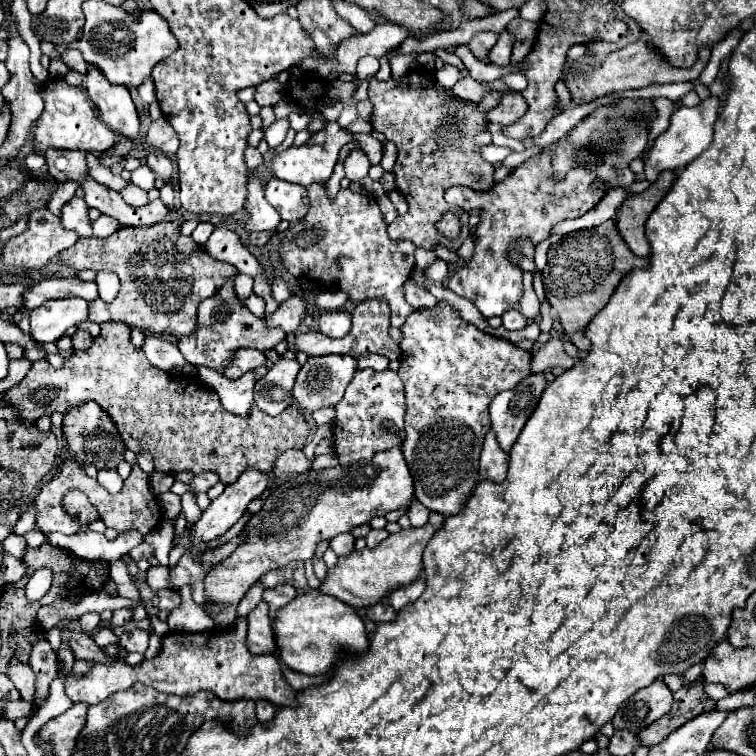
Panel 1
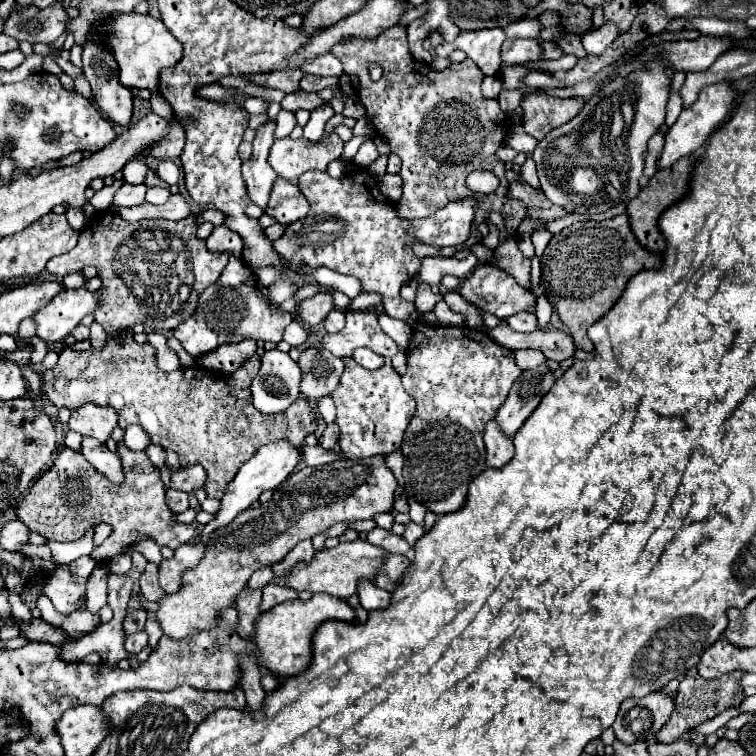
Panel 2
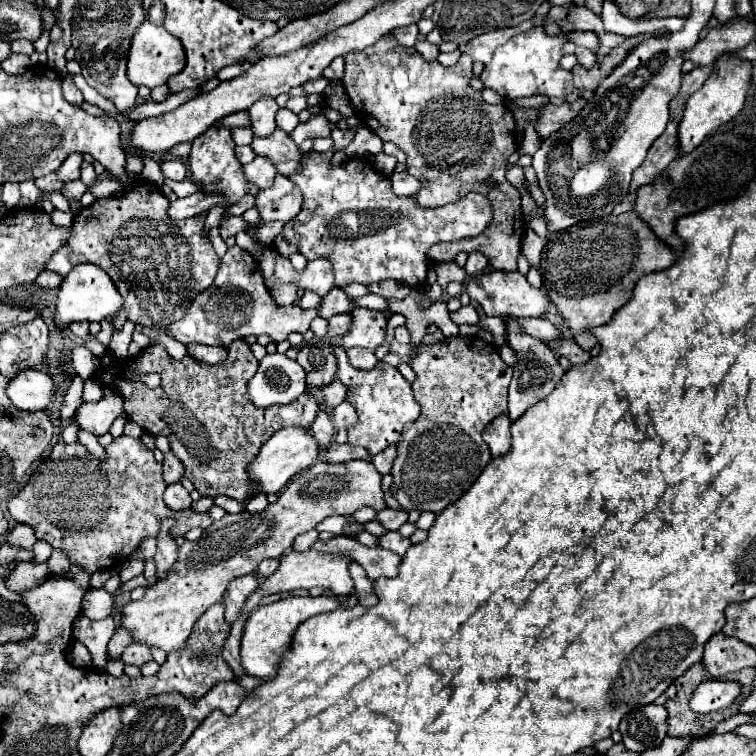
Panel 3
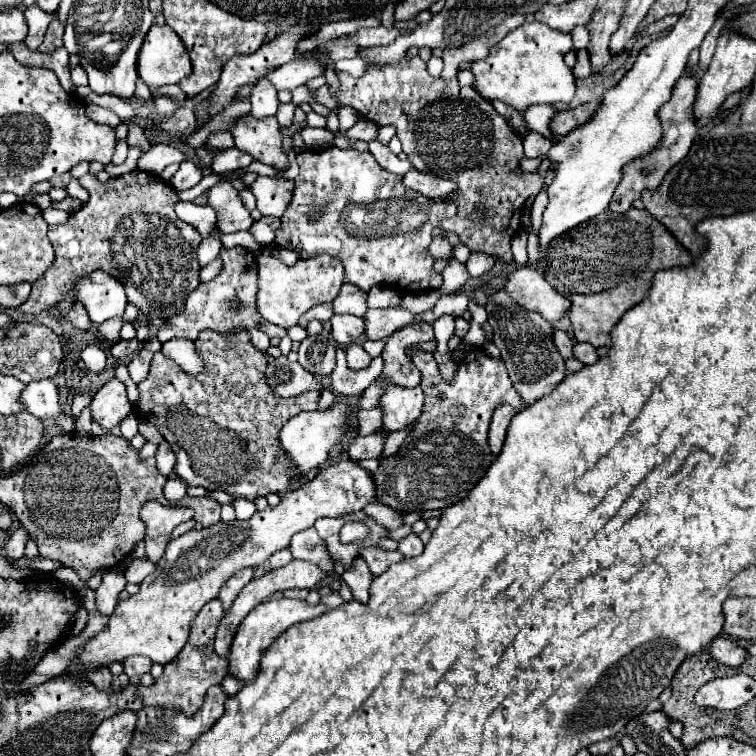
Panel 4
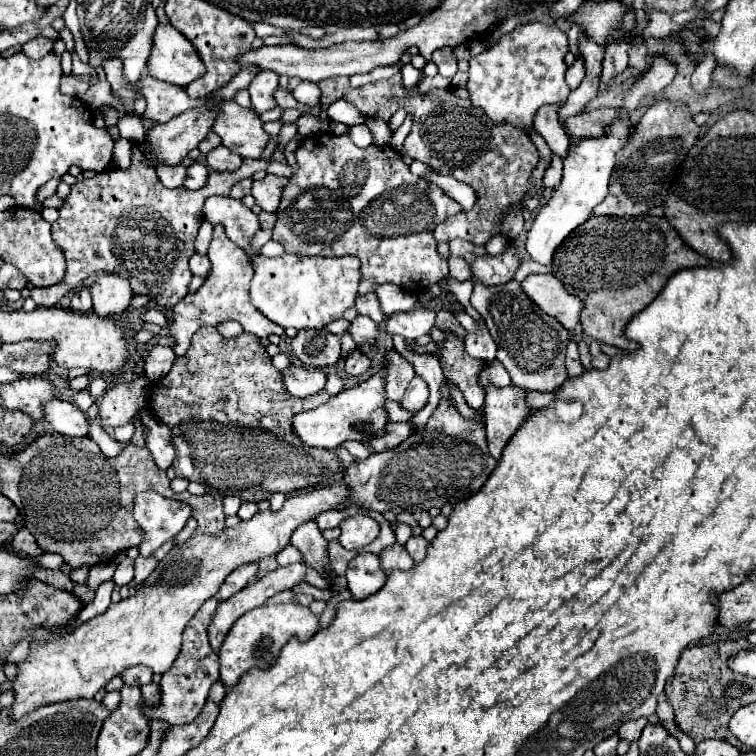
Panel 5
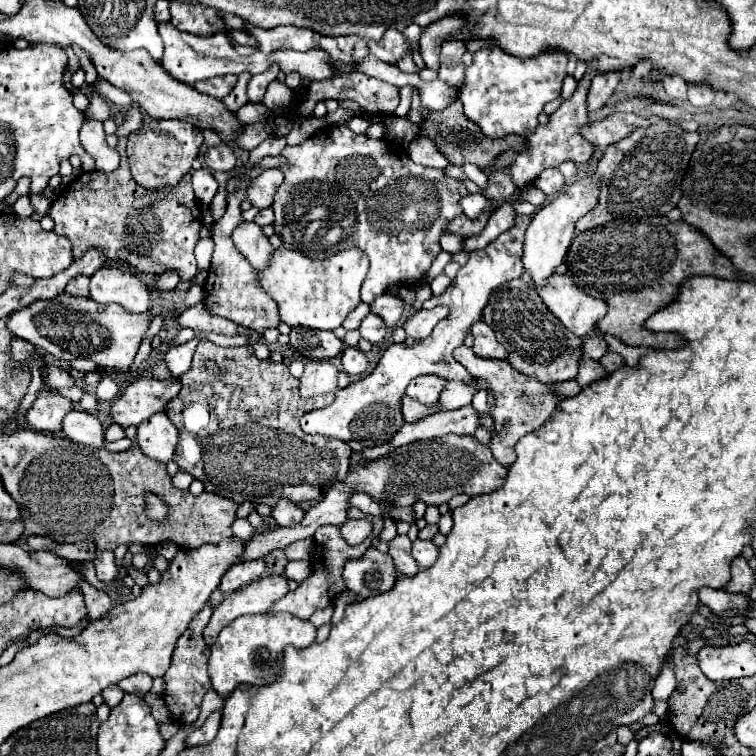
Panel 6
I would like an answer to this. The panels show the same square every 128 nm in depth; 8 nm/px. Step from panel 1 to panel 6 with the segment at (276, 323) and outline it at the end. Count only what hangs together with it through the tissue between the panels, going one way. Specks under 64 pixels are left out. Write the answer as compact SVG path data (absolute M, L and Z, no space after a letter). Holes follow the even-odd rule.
M384 294L384 296L378 296L370 304L370 312L378 314L388 328L394 328L398 324L398 320L400 320L402 312L404 312L404 302L390 296L390 294Z

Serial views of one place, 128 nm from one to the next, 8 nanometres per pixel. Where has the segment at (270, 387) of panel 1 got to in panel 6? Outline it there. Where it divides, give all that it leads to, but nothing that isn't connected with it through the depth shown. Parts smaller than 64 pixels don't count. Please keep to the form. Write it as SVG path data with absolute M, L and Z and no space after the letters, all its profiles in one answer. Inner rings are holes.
M308 362L304 366L304 376L300 378L300 396L310 398L310 396L318 396L324 392L336 392L336 376L338 376L338 368L332 362Z

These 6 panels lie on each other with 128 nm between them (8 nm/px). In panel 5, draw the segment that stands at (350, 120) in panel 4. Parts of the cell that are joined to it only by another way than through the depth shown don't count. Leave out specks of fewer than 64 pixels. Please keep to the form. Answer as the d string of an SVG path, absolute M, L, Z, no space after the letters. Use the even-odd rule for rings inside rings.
M348 126L348 138L352 138L358 146L370 146L372 144L372 134L368 126Z

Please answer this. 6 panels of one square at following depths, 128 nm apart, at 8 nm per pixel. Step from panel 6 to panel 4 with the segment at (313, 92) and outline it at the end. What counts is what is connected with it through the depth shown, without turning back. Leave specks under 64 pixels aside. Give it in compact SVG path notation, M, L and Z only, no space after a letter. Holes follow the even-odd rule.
M404 56L398 64L370 64L366 68L366 74L360 78L352 78L346 72L338 72L340 78L340 94L334 98L332 94L324 94L322 90L316 92L316 102L334 110L336 102L352 106L356 112L360 112L362 118L376 122L378 126L394 126L396 136L402 142L402 150L408 154L410 160L420 158L424 160L424 172L432 176L440 176L446 180L452 180L458 184L456 192L442 198L446 202L454 202L458 206L460 216L464 218L472 208L484 204L488 212L486 222L470 222L470 232L464 244L472 252L484 252L490 256L496 256L500 262L514 264L510 242L514 234L520 230L520 218L524 210L524 202L530 196L536 196L542 186L544 178L536 174L522 174L516 176L514 168L520 168L520 158L524 156L522 150L522 138L512 130L508 120L500 116L488 100L480 98L480 94L472 88L466 88L466 96L462 96L462 90L458 86L458 78L442 78L442 76L430 76L426 62L420 56Z

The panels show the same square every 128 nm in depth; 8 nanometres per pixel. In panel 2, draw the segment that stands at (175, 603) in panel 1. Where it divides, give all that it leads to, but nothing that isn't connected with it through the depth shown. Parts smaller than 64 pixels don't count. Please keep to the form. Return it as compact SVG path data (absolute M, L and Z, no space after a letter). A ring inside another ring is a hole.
M146 564L142 576L140 576L140 588L142 588L142 594L146 596L146 600L150 602L160 602L164 598L164 590L160 588L158 580L156 580L156 564Z

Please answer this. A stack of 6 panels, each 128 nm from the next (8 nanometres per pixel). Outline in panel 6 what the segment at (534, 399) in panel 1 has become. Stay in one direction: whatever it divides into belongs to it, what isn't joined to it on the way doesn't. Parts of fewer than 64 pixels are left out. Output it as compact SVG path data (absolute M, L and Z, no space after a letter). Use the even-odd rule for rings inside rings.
M520 278L502 284L490 294L482 318L494 330L498 342L506 348L508 364L520 374L532 376L542 384L554 384L576 378L578 360L582 356L582 338L578 340L572 332L568 332L560 324L560 320L544 306L536 290L524 284Z

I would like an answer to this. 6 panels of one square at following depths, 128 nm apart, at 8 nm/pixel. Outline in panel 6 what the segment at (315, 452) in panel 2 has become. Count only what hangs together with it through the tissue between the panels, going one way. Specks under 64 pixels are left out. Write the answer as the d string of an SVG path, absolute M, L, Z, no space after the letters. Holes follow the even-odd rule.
M464 406L460 410L452 412L440 412L426 416L416 422L406 422L402 428L392 436L390 446L398 448L416 440L426 440L426 438L438 438L444 434L474 434L478 426L478 414L472 406Z

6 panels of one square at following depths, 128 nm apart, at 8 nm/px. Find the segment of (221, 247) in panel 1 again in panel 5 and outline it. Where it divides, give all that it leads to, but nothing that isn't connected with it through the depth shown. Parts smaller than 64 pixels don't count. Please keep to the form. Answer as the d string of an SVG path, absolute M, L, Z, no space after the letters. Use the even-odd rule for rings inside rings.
M212 196L212 204L204 204L204 218L212 224L224 224L228 238L246 252L250 250L248 238L260 230L258 216L232 196Z

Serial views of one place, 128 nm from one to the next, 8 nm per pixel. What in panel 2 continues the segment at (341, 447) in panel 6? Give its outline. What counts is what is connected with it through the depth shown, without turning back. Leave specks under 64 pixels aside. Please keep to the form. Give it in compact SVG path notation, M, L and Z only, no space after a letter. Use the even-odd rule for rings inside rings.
M118 330L112 336L108 336L102 350L96 350L96 348L90 348L86 352L64 350L60 354L58 364L52 370L46 370L42 374L42 390L56 408L70 408L70 410L76 410L86 402L92 402L98 406L110 406L110 402L108 402L110 394L112 392L122 394L126 404L118 412L118 426L122 430L126 430L130 424L138 424L148 432L148 436L154 444L162 446L164 450L166 448L174 450L184 468L194 466L194 464L204 466L208 472L206 492L210 498L220 500L226 486L232 482L232 478L240 470L240 464L250 460L256 454L258 446L278 442L278 440L286 440L292 446L304 446L304 438L308 434L312 434L318 424L312 406L304 398L298 398L296 404L292 404L286 412L280 412L276 416L268 416L268 414L258 412L252 406L252 396L250 396L250 382L258 374L258 368L260 368L260 356L254 354L252 358L248 358L244 362L244 368L240 368L232 376L228 376L228 382L226 382L226 376L220 376L214 372L210 374L208 370L202 370L196 366L180 368L176 372L162 372L156 366L152 344L138 344L130 330Z

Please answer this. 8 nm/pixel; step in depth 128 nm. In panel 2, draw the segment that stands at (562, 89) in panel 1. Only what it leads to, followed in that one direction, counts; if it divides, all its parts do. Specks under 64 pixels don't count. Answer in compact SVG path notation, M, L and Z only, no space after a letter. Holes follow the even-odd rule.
M531 72L524 78L524 85L532 88L563 88L565 84L562 80L544 72Z

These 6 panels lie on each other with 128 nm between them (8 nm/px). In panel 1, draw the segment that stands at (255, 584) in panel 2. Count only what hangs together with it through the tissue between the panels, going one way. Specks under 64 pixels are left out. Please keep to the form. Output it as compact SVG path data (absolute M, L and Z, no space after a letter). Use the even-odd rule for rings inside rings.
M260 584L252 586L252 588L246 592L246 596L244 596L244 598L240 600L240 604L238 604L236 620L238 620L238 618L246 618L246 616L262 602L262 592L264 592L264 588L262 588Z

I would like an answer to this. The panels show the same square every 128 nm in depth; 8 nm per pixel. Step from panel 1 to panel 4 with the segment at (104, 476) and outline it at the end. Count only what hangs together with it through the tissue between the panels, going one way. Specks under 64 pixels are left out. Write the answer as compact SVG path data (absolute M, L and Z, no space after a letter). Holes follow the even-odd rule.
M84 408L84 412L80 414L80 418L78 418L78 422L76 422L76 432L80 434L80 436L90 436L92 432L92 418L90 418L90 412L88 412L88 408Z

